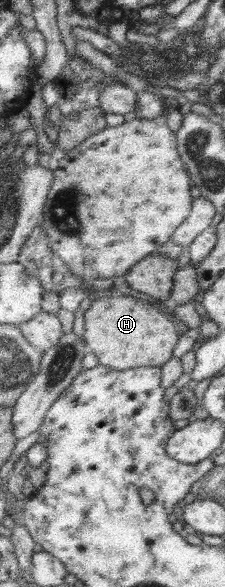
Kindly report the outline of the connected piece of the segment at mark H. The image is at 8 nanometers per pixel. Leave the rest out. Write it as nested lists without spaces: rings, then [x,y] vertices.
[[[119,294],[94,299],[85,312],[84,328],[83,337],[99,364],[120,370],[142,366],[161,368],[172,359],[174,347],[180,337],[177,325],[155,305]]]

